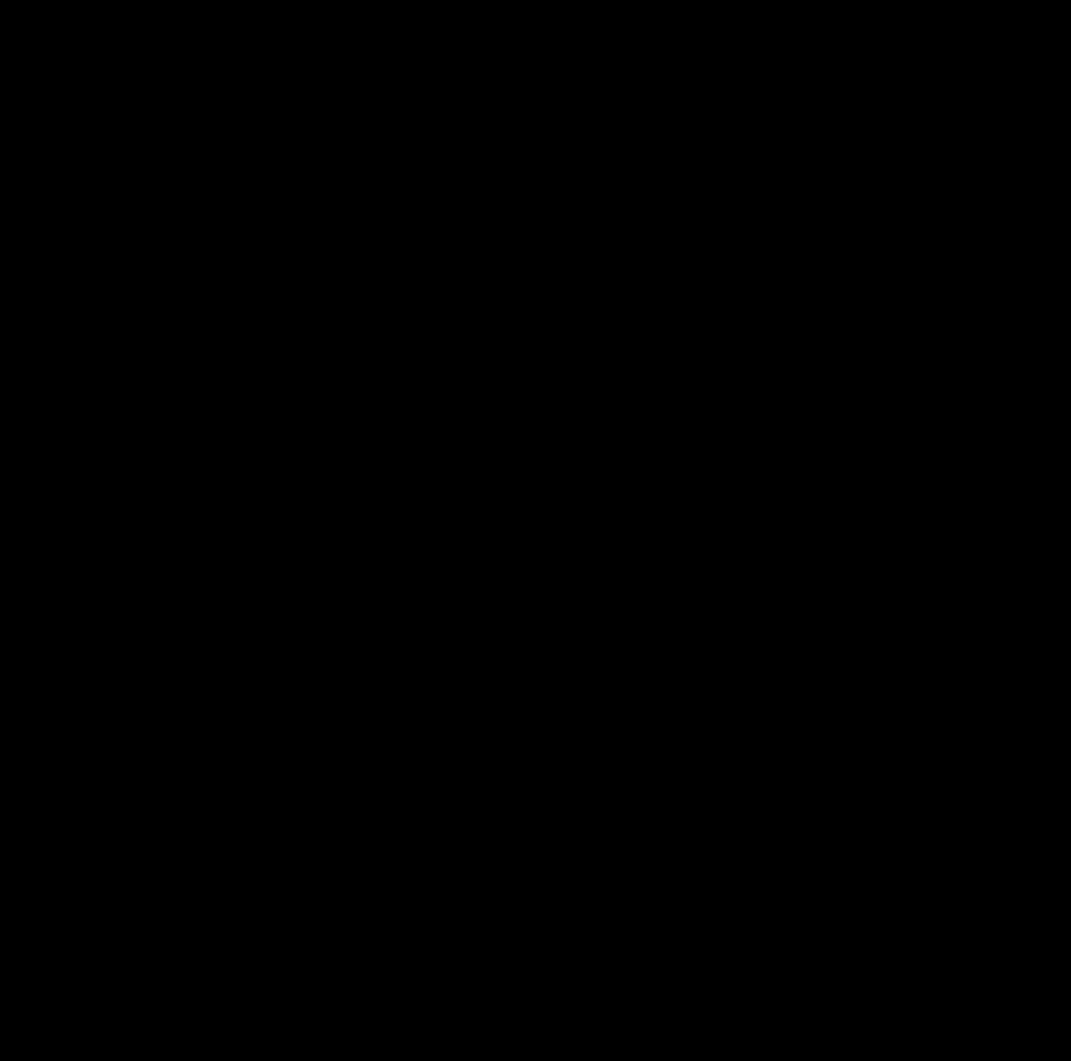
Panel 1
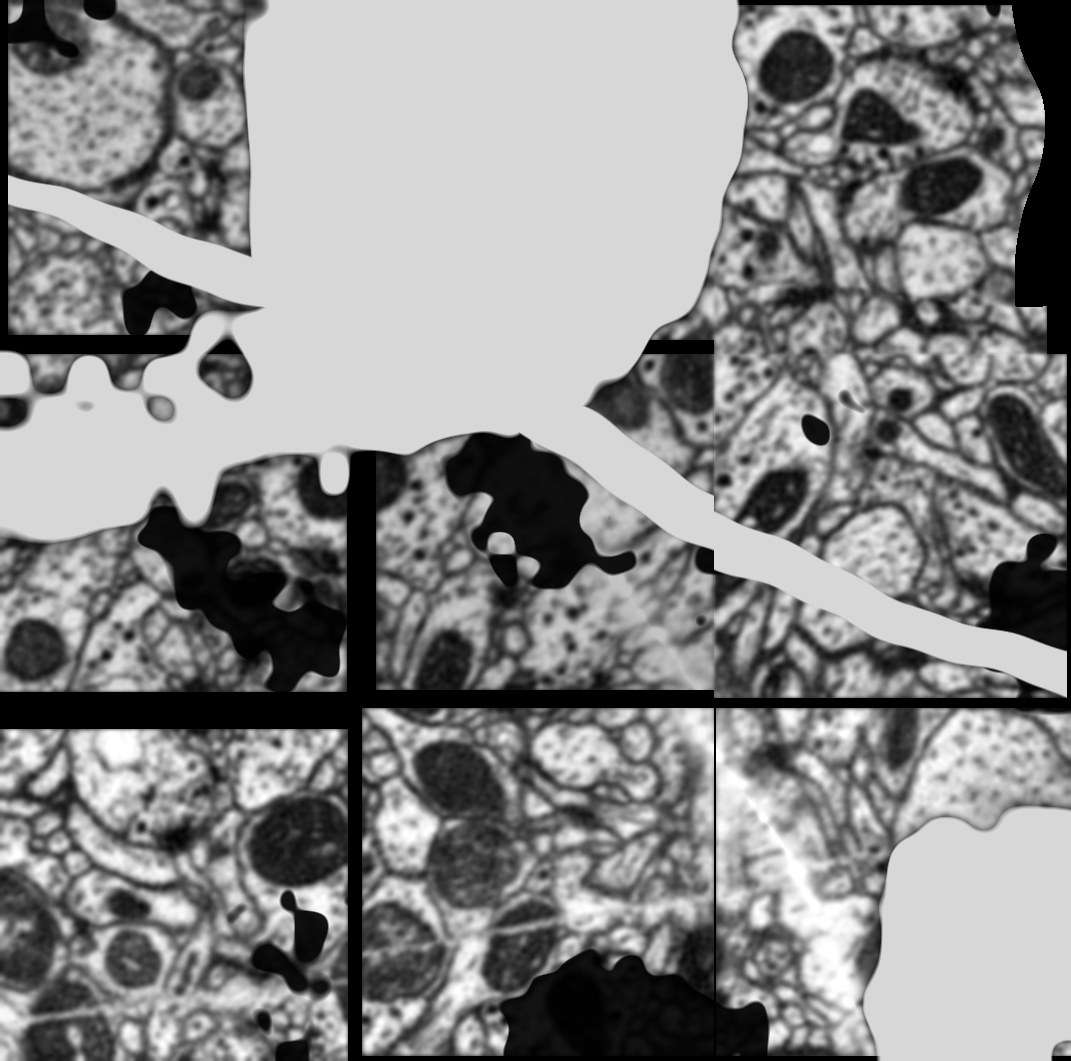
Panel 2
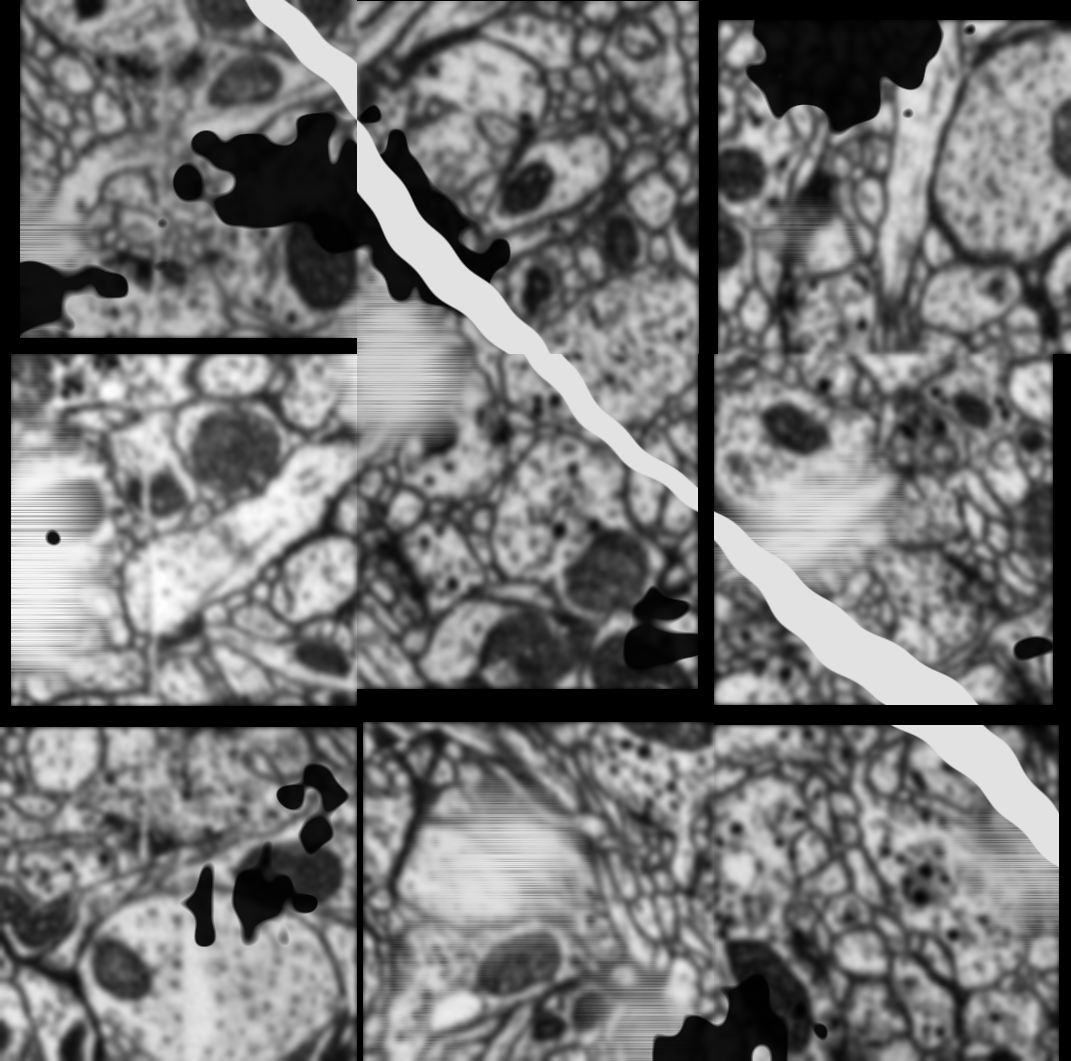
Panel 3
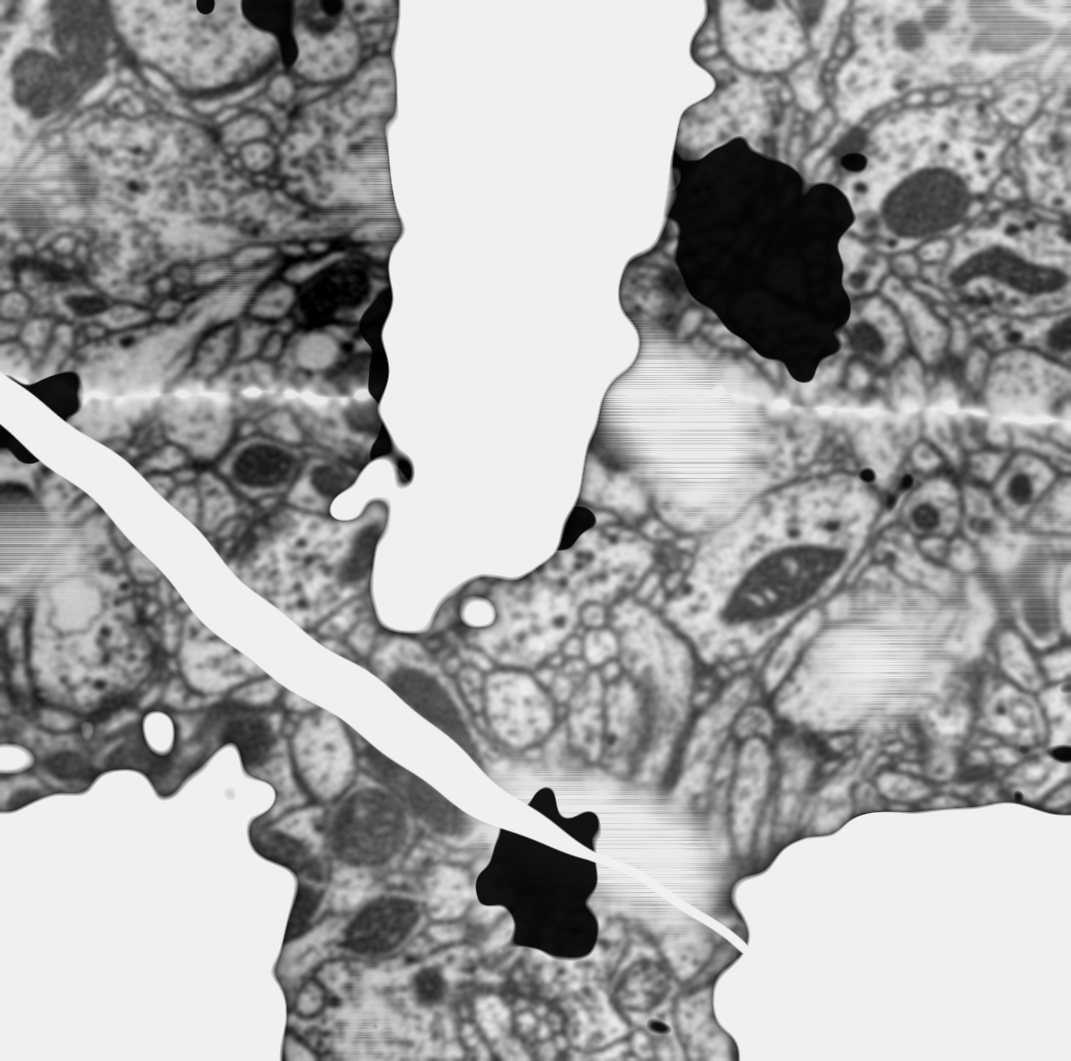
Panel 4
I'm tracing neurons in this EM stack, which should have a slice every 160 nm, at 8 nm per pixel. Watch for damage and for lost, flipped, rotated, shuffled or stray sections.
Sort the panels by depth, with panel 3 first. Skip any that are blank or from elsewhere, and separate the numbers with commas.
3, 2, 4

